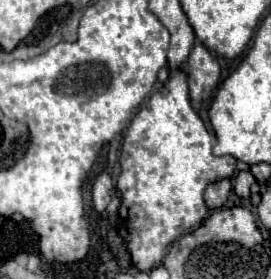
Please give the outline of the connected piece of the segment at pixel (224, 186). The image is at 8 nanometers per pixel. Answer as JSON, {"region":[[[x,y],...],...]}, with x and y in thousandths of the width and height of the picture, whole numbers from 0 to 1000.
{"region":[[[812,645],[812,652],[790,652],[760,674],[753,688],[753,717],[760,717],[760,738],[775,753],[797,753],[797,746],[819,746],[841,717],[841,695],[849,695],[849,645]]]}

